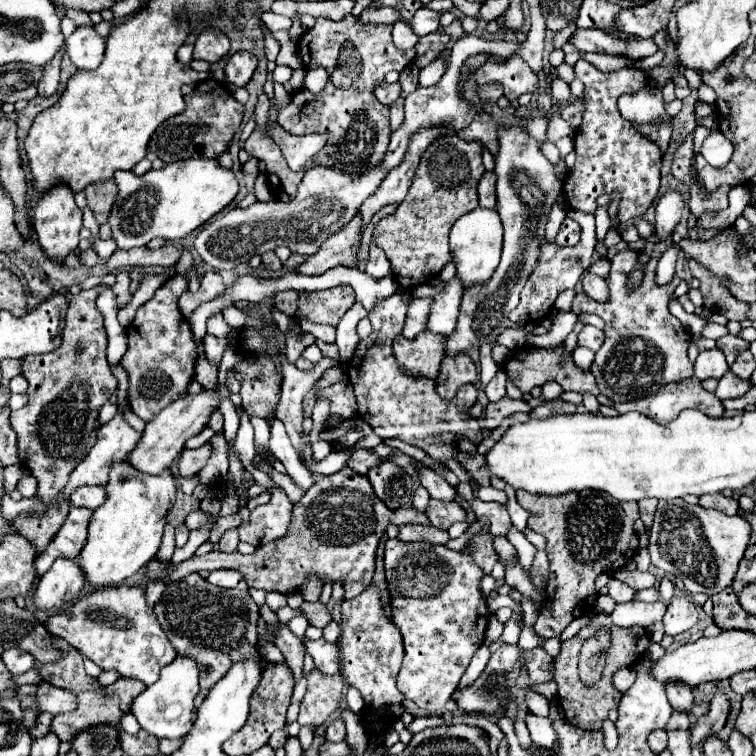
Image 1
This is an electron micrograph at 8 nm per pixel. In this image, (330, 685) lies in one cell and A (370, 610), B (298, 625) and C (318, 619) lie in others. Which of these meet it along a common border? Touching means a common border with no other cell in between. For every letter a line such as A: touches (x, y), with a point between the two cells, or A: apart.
A: touches (344, 678)
B: apart
C: apart

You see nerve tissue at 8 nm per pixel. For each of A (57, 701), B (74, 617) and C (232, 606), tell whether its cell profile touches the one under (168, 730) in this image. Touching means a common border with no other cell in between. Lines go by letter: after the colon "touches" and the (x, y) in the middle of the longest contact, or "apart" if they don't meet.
A: apart
B: touches (160, 671)
C: touches (198, 668)

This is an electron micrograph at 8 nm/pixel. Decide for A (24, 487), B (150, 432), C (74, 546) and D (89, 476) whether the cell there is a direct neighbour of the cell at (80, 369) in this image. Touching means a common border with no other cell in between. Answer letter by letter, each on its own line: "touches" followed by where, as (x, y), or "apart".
A: touches (37, 484)
B: apart
C: touches (56, 533)
D: touches (77, 464)

